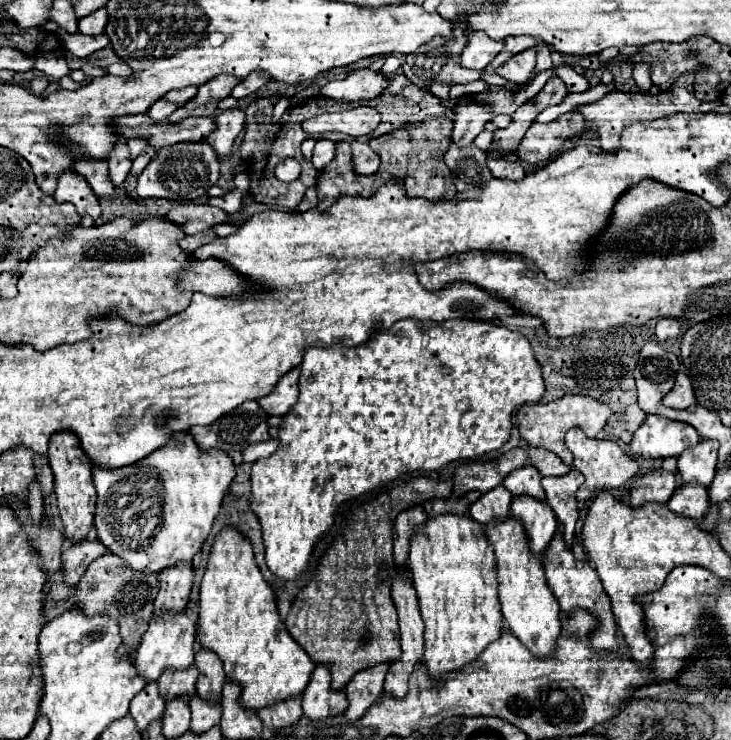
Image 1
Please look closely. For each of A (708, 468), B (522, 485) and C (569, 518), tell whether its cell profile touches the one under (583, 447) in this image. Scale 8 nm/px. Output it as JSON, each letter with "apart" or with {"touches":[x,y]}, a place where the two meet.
{"A":"apart","B":"apart","C":{"touches":[581,483]}}

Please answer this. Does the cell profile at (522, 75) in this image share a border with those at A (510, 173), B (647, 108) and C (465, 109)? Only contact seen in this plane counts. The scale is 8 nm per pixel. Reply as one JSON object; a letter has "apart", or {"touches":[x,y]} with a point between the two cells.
{"A":"apart","B":"apart","C":"apart"}

